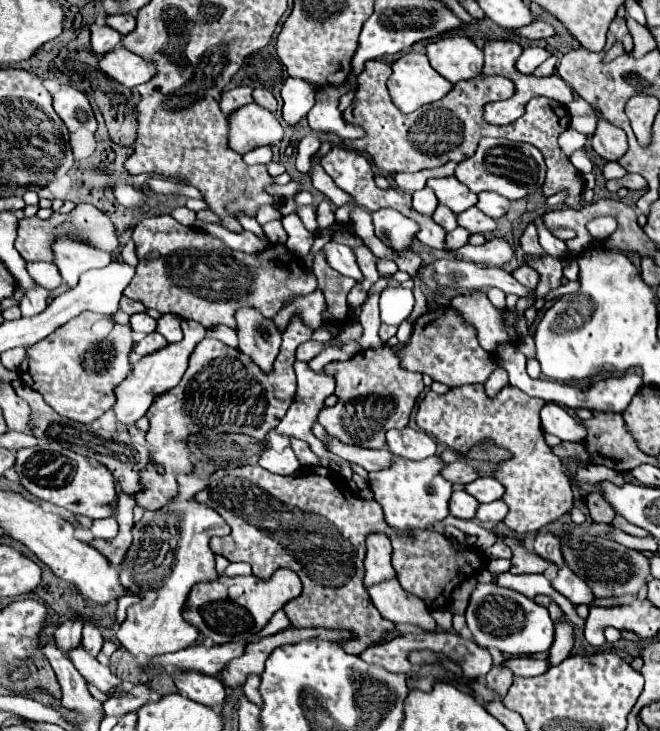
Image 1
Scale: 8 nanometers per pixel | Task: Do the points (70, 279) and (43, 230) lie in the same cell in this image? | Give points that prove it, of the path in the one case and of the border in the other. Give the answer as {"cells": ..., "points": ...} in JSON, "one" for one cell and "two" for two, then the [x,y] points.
{"cells":"two","points":[[54,263],[55,254],[52,246],[55,244],[55,241],[62,238],[84,241],[86,244],[91,245],[91,247],[106,251],[115,257]]}

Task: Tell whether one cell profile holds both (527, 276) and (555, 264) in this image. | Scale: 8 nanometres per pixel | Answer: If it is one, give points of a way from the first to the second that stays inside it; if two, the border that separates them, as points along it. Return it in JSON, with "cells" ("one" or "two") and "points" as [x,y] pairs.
{"cells":"two","points":[[525,263],[529,267],[536,269],[537,273],[540,273],[540,281],[535,289],[535,298]]}

